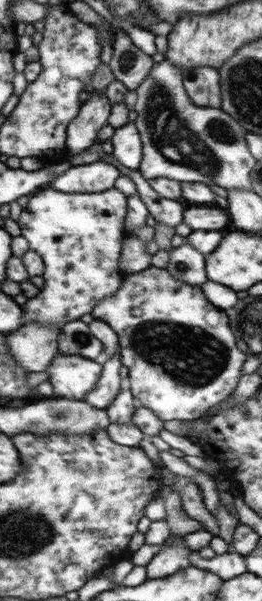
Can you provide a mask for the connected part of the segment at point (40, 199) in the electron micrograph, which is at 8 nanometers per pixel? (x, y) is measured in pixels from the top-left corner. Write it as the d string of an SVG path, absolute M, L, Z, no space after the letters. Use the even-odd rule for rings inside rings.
M115 187L107 192L94 194L68 194L58 190L44 190L34 194L22 209L18 220L22 235L29 242L30 248L35 250L42 258L46 266L43 278L44 286L36 298L28 299L22 306L25 324L39 322L46 326L54 324L66 324L82 318L84 314L91 314L99 300L110 296L122 286L126 274L120 269L120 259L123 251L124 220L128 216L128 197Z

